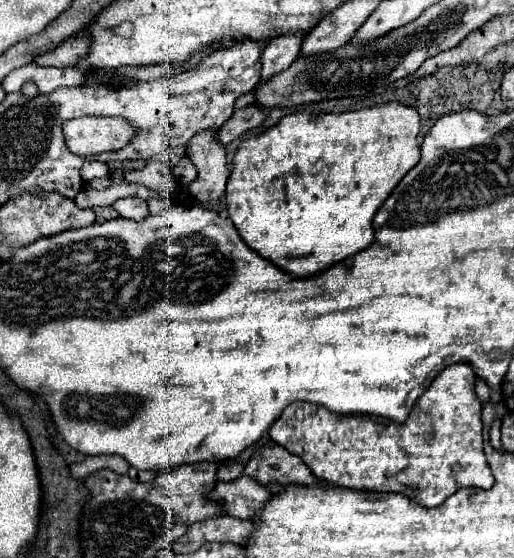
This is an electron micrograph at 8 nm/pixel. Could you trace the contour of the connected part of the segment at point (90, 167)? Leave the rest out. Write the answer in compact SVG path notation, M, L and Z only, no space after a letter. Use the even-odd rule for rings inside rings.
M87 162L83 168L83 180L85 182L91 182L93 178L103 178L107 174L109 174L109 168L103 162Z

